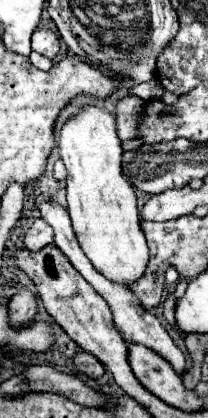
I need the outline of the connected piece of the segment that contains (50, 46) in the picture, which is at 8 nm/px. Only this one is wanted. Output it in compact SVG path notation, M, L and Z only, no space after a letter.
M38 28L32 36L32 50L46 56L46 58L54 58L60 50L58 36L48 28Z

